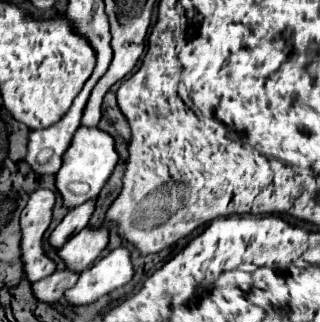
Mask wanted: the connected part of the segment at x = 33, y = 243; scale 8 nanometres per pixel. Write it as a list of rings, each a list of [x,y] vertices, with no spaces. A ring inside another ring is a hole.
[[[40,188],[30,194],[30,200],[20,216],[24,270],[26,278],[32,282],[50,276],[56,270],[56,262],[46,256],[46,242],[44,242],[44,232],[52,222],[54,204],[56,194],[48,188]]]

